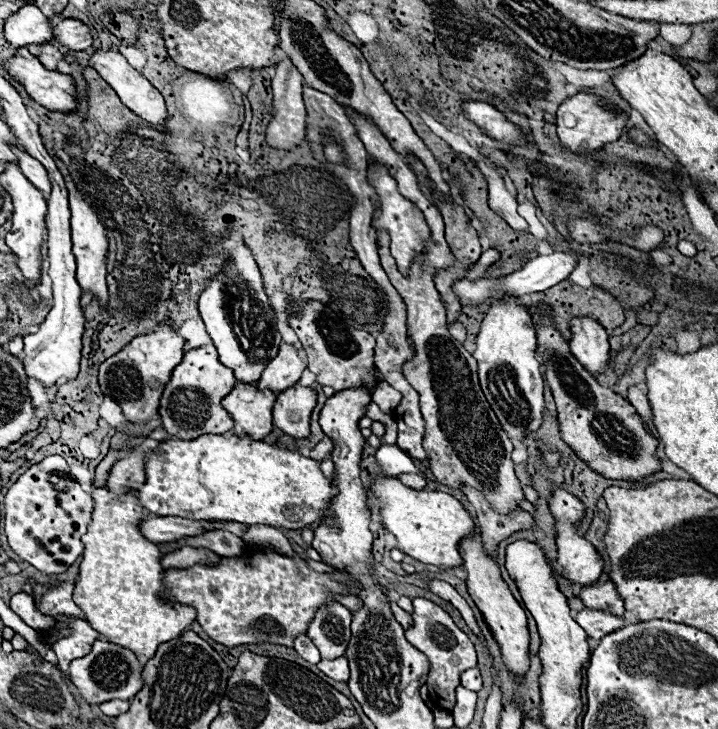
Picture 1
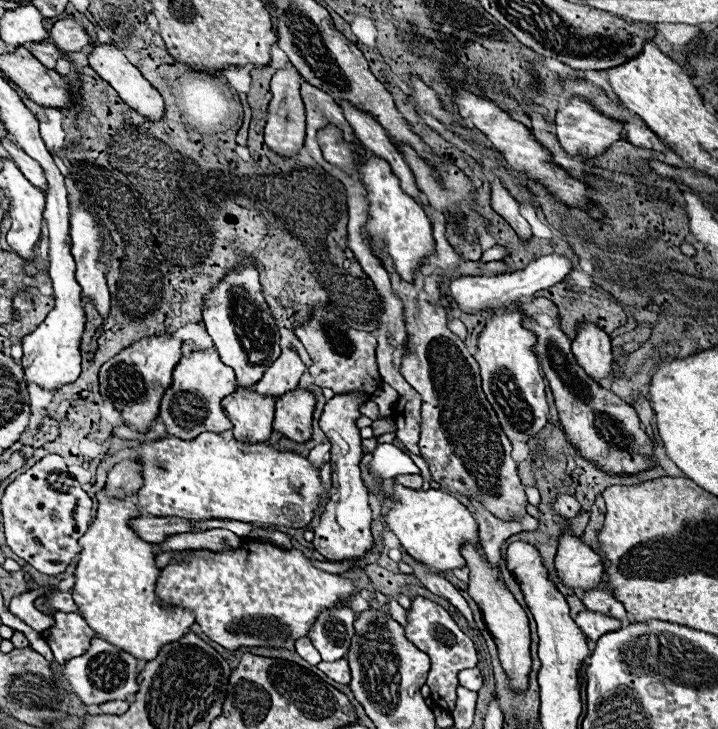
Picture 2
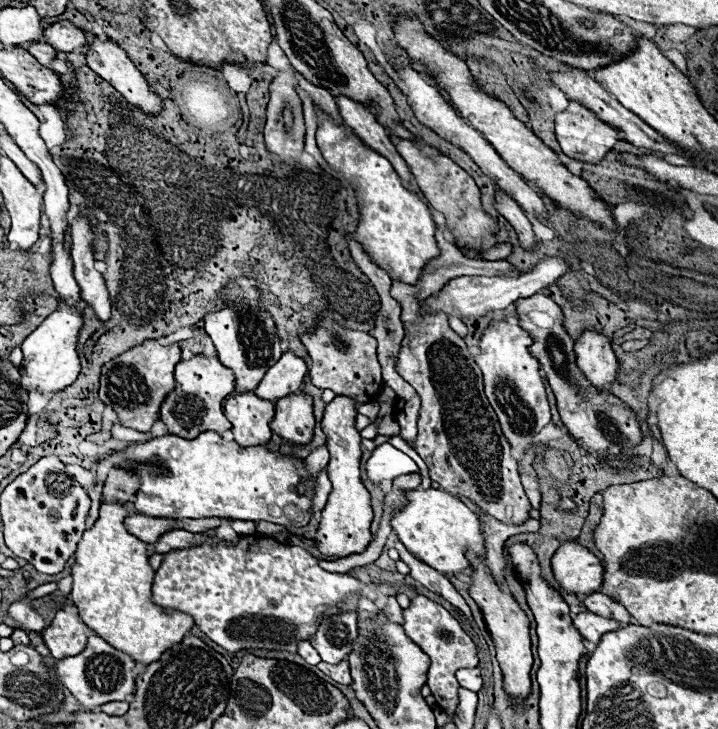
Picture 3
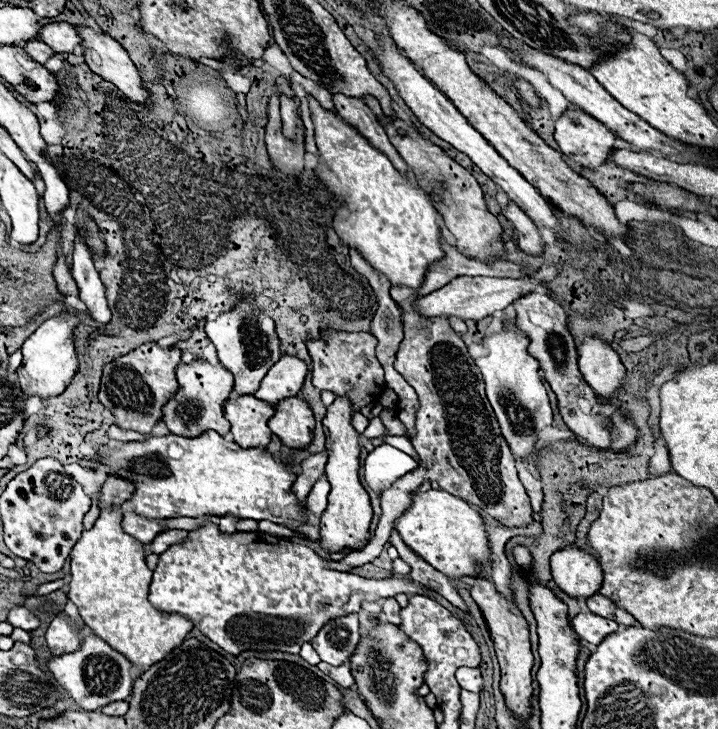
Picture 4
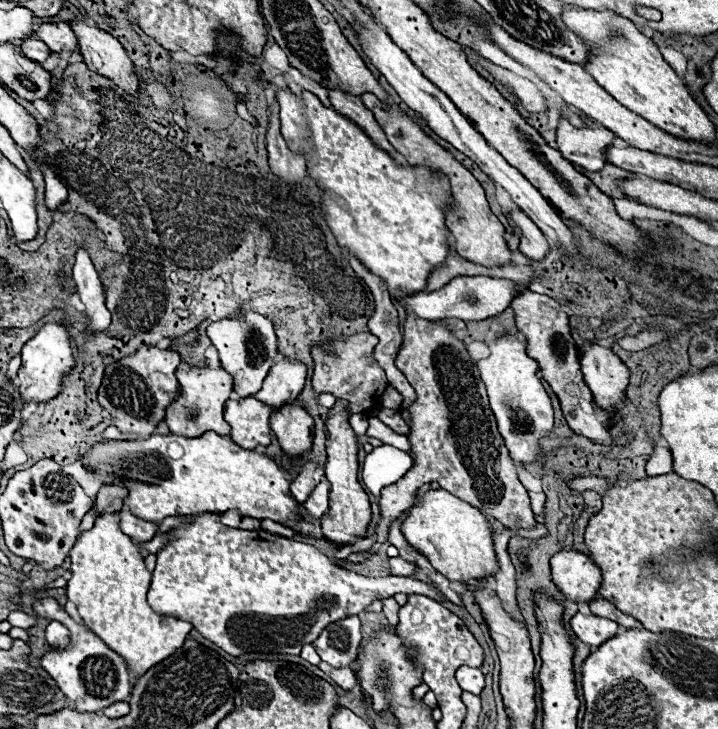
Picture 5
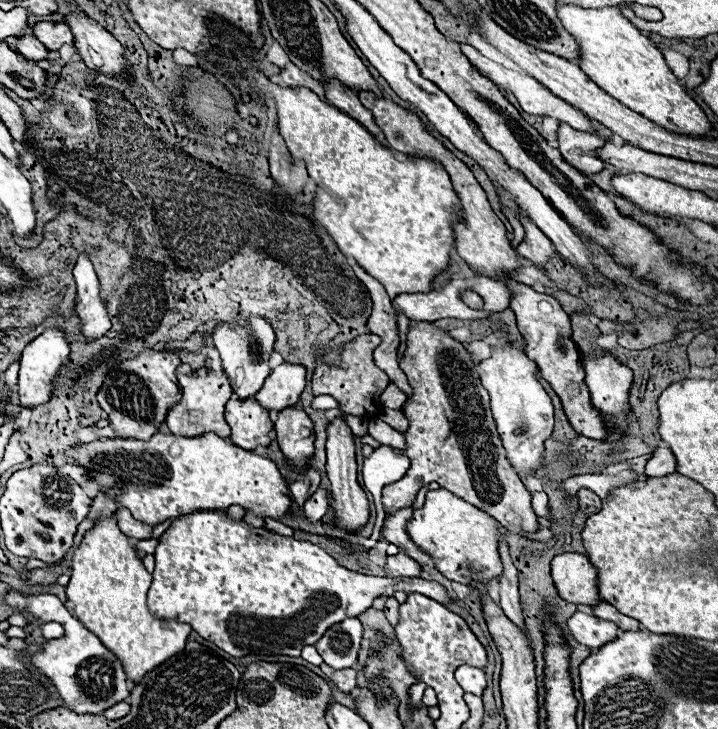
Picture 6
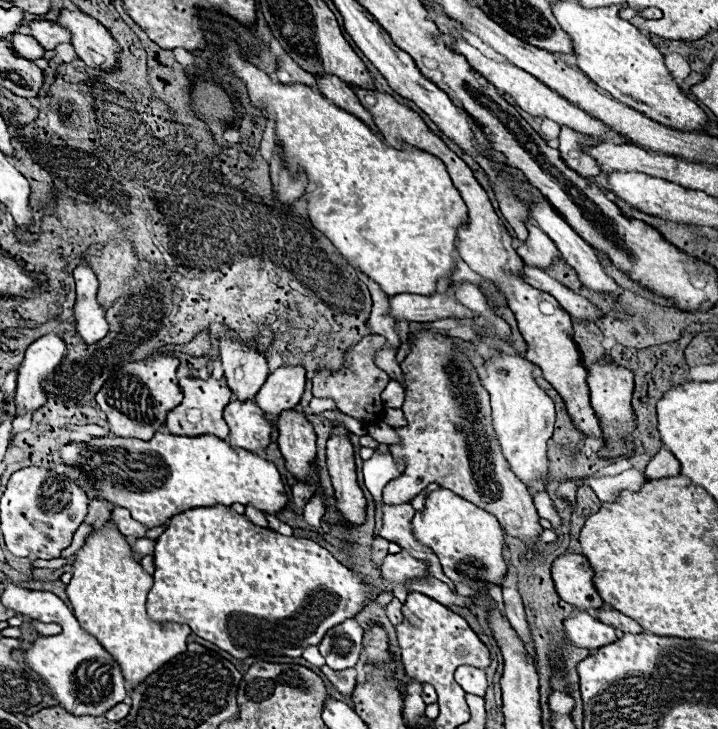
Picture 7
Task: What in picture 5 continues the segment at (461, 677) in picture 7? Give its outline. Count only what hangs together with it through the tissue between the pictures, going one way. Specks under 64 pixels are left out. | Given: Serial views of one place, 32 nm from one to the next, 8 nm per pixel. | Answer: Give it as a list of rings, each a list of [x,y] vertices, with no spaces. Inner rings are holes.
[[[460,666],[456,670],[456,680],[460,684],[460,688],[464,692],[474,692],[480,694],[484,690],[484,674],[480,672],[480,668],[472,668],[472,666]]]

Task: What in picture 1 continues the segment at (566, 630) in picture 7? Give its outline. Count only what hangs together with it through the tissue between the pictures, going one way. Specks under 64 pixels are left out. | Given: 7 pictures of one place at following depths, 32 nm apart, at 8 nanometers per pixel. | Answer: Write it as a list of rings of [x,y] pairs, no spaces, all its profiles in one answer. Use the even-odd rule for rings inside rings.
[[[584,608],[582,612],[578,612],[576,616],[576,622],[586,630],[586,634],[594,640],[600,640],[602,636],[610,634],[610,632],[616,632],[618,628],[622,628],[626,624],[624,618],[620,616],[614,616],[610,612],[598,612],[598,610],[590,610],[590,608]]]

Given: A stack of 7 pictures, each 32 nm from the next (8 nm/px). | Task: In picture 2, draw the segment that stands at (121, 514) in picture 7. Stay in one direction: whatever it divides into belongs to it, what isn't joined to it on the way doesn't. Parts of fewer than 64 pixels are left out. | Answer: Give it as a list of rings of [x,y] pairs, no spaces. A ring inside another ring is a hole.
[[[138,516],[128,522],[130,528],[150,544],[162,542],[166,536],[176,532],[190,532],[188,520],[182,518],[158,518],[158,516]]]

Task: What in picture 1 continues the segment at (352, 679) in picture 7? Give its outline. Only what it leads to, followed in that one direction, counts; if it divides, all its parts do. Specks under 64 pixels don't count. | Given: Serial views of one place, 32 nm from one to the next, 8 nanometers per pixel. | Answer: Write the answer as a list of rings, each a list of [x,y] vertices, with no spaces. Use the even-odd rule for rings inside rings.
[[[344,656],[338,658],[338,660],[322,660],[322,662],[318,662],[318,668],[326,676],[330,676],[332,680],[336,680],[336,682],[348,682],[348,678],[350,678],[348,660]]]

